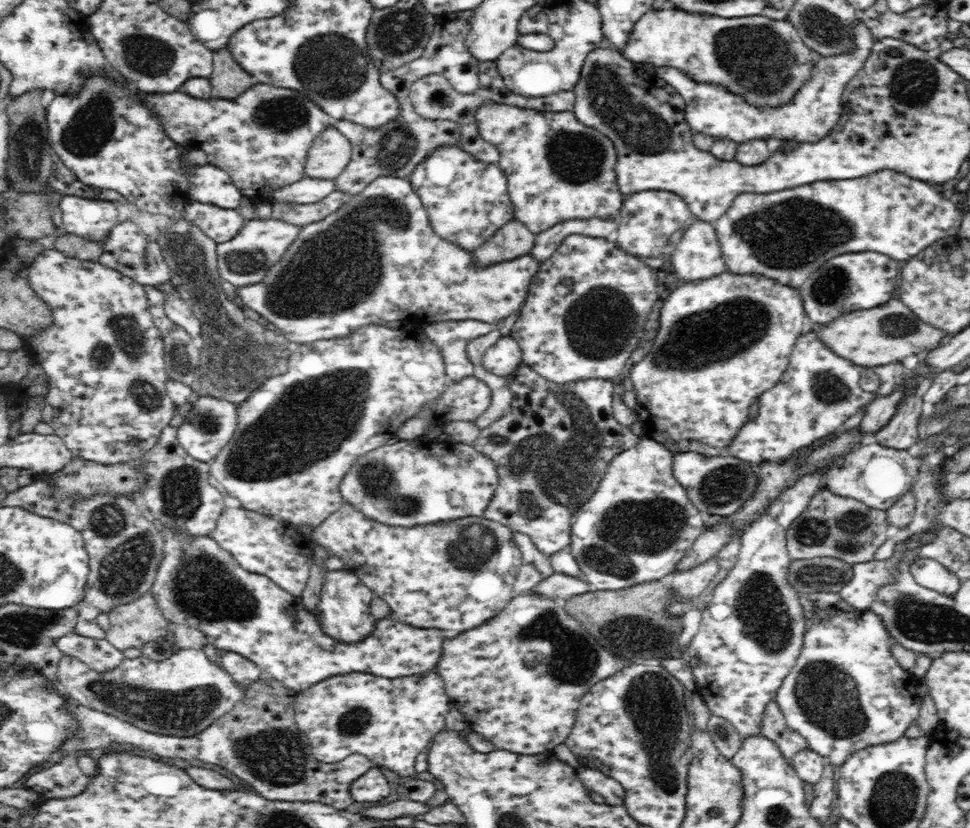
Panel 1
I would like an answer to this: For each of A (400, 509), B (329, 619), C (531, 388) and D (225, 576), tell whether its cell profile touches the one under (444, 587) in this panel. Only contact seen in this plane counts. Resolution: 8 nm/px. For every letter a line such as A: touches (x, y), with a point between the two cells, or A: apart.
A: touches (403, 526)
B: touches (361, 581)
C: touches (498, 522)
D: touches (419, 627)

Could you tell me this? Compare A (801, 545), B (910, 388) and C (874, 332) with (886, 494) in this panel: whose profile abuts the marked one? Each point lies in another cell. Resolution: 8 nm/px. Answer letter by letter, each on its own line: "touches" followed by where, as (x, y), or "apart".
A: touches (853, 498)
B: touches (886, 445)
C: apart

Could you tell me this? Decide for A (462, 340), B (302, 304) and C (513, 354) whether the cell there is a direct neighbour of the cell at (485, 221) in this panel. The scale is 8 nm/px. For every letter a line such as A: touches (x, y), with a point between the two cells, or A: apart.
A: apart
B: touches (430, 223)
C: apart

